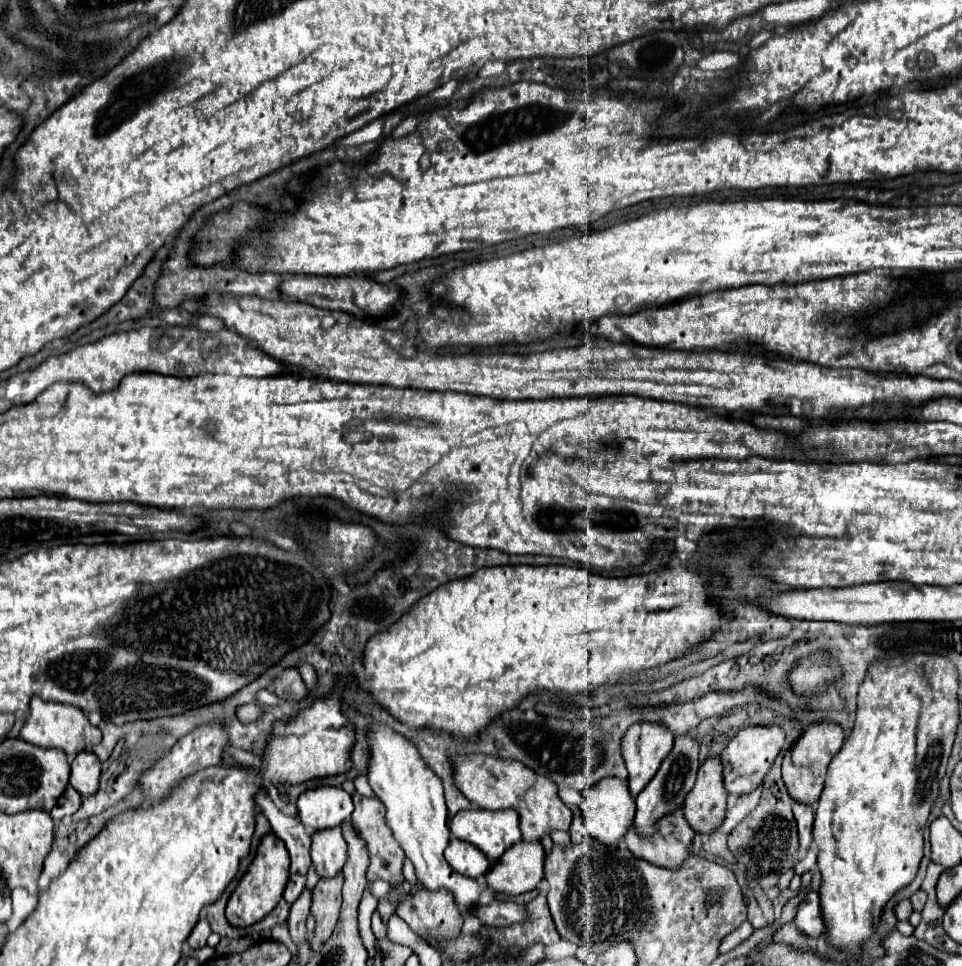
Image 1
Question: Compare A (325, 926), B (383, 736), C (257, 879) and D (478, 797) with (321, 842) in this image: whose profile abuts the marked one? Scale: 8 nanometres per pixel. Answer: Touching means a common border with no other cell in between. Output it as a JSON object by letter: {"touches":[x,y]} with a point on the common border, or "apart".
{"A":{"touches":[330,878]},"B":"apart","C":"apart","D":"apart"}

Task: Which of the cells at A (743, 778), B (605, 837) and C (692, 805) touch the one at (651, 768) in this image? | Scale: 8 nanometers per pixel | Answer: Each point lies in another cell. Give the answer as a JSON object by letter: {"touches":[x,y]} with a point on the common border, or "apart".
{"A":"apart","B":{"touches":[629,791]},"C":"apart"}

